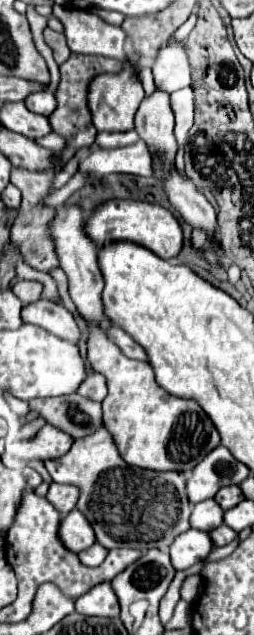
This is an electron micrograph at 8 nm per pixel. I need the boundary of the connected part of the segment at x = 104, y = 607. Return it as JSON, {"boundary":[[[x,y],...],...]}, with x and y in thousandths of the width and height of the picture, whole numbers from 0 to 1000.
{"boundary":[[[402,917],[370,923],[354,932],[315,939],[299,945],[299,964],[331,970],[409,970],[409,973],[457,973],[472,964],[465,942],[441,929],[433,917]]]}

